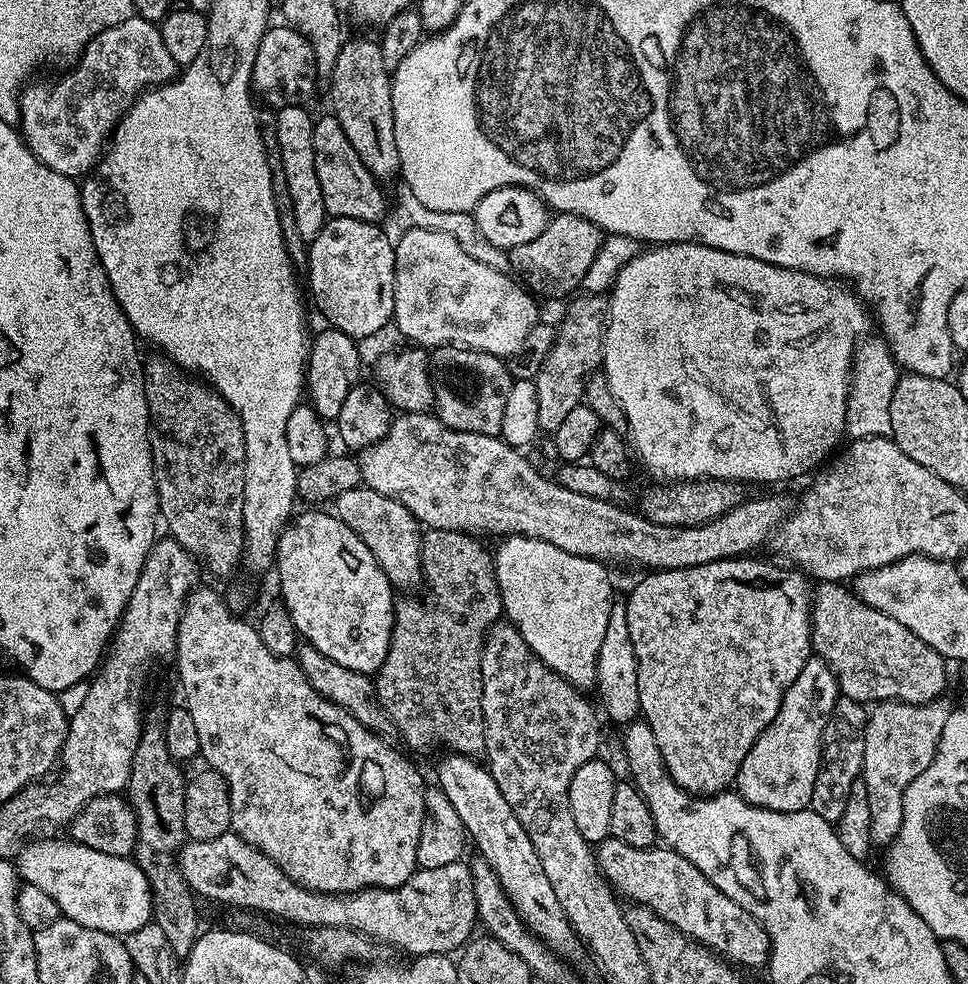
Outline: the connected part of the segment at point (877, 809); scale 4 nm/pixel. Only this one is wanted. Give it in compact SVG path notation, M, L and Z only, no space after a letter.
M941 698L931 700L929 704L904 704L900 700L882 700L871 705L868 712L868 724L864 728L864 770L862 773L862 788L864 784L864 800L868 803L868 836L876 844L887 846L900 835L900 827L902 826L902 798L906 794L906 786L910 786L910 782L914 778L918 778L918 774L922 774L922 770L926 770L926 766L930 766L930 762L934 762L934 754L938 742L942 738L942 730L946 727L946 718L950 711L950 705L947 699Z

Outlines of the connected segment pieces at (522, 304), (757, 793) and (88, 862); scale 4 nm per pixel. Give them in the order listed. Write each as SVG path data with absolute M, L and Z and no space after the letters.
M412 229L395 246L396 273L394 274L394 328L405 336L405 341L425 349L473 348L491 356L516 358L528 342L530 330L541 319L533 293L517 282L507 271L499 272L462 250L450 234L438 230Z
M819 658L808 659L802 670L798 670L798 678L790 682L782 706L778 706L778 714L774 714L774 722L762 730L738 770L734 788L746 803L775 812L797 812L811 805L822 734L839 699L840 687L831 666Z
M71 838L33 840L18 853L18 871L24 884L33 884L60 907L65 920L73 920L90 930L102 930L121 938L153 923L152 887L135 859L102 854Z

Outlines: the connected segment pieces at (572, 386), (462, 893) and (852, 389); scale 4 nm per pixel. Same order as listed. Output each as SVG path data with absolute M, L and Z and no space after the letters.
M580 294L568 302L570 304L566 314L556 328L555 342L553 342L547 358L543 360L539 374L534 378L533 383L538 400L538 424L543 433L545 431L548 434L556 432L566 415L581 403L588 376L599 369L592 364L592 360L588 360L588 358L596 356L596 348L603 348L603 342L594 340L594 344L590 344L590 336L594 336L594 332L598 328L594 318L590 320L587 309L593 299L591 295Z
M231 830L223 832L218 838L188 840L180 850L178 863L182 878L186 878L197 897L205 896L208 900L233 904L236 908L249 908L252 912L265 912L266 915L277 916L288 924L301 924L301 929L304 930L349 928L355 932L363 932L373 941L381 940L384 944L402 948L412 958L455 953L473 939L477 931L475 928L478 928L472 870L464 862L437 868L420 868L405 884L397 888L363 888L361 892L347 892L344 896L315 892L298 886L298 882L290 879L269 856L262 854L262 850L250 846Z
M865 341L857 347L853 359L852 383L849 384L847 400L847 422L845 433L852 440L870 437L891 437L890 403L894 394L894 386L900 377L900 368L889 351L887 345L881 341Z

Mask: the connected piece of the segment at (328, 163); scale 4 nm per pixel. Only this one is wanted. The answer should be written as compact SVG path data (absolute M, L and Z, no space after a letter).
M326 114L313 123L314 130L314 171L318 174L318 186L322 186L324 211L332 218L354 218L367 224L376 224L386 216L381 185L371 170L362 164L346 133L339 125L338 118Z

